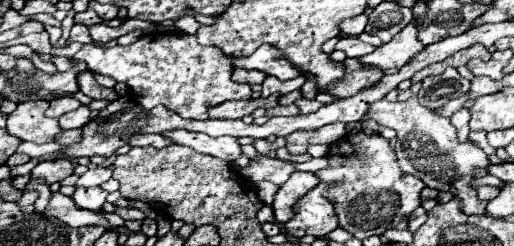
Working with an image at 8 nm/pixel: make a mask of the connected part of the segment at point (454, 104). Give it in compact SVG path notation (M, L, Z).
M465 93L465 95L461 95L461 97L457 97L457 99L451 99L451 101L443 107L441 115L451 117L451 115L453 115L453 113L457 113L459 109L463 109L463 107L465 107L465 103L467 103L467 93Z

